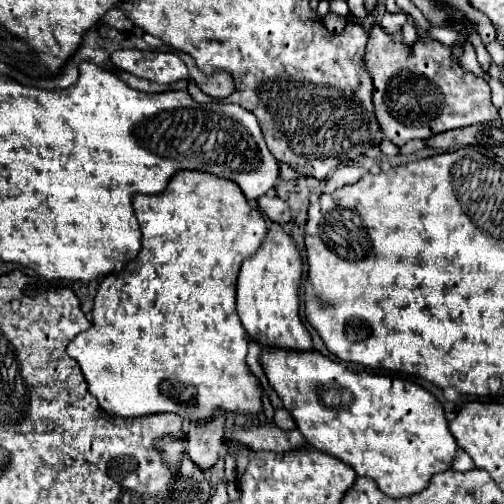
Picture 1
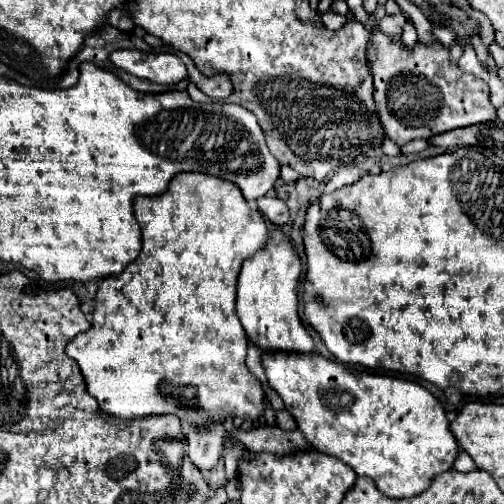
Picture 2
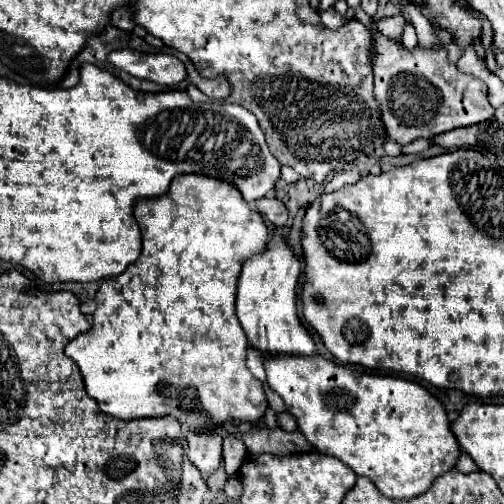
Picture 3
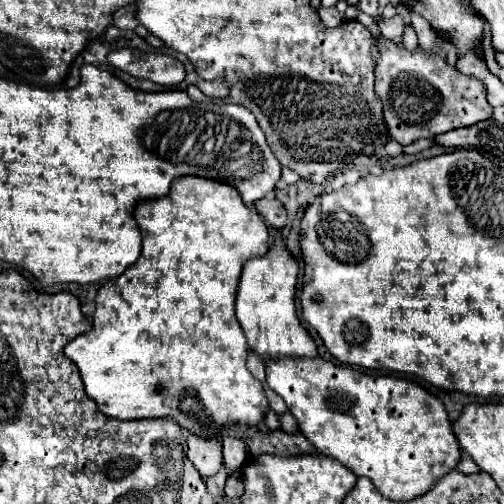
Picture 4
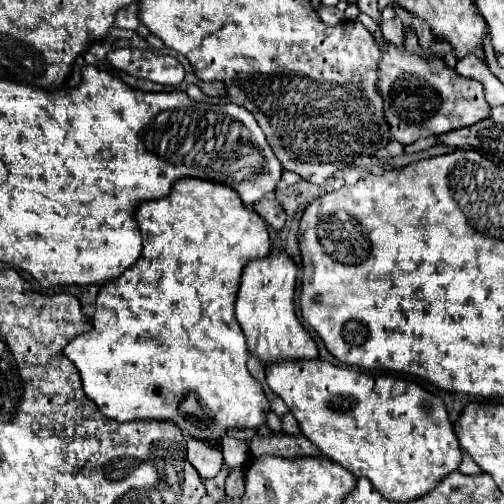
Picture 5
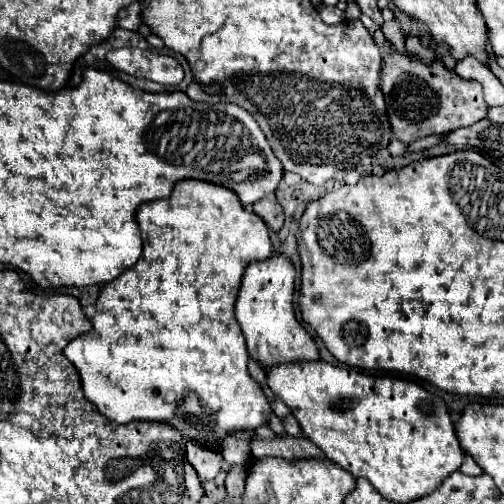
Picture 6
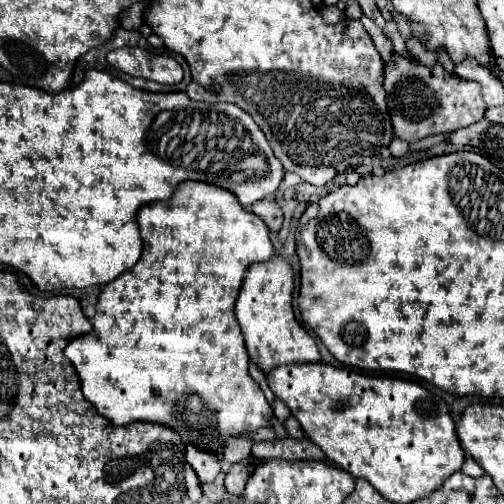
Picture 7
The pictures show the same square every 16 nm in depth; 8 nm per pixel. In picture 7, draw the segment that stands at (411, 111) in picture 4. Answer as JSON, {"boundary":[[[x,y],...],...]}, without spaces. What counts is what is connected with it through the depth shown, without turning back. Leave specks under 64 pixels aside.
{"boundary":[[[394,56],[394,60],[384,68],[384,88],[388,92],[388,110],[392,112],[396,138],[418,142],[426,136],[454,132],[482,120],[486,104],[482,100],[478,82],[460,80],[444,72],[440,64],[434,68],[424,68],[400,56]]]}

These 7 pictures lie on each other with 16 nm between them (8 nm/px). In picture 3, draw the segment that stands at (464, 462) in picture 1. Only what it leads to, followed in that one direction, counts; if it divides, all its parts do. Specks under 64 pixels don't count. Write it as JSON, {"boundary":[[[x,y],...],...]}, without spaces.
{"boundary":[[[460,452],[460,460],[456,464],[456,470],[464,472],[464,474],[470,474],[470,472],[478,472],[478,466],[474,464],[474,460],[466,452]]]}

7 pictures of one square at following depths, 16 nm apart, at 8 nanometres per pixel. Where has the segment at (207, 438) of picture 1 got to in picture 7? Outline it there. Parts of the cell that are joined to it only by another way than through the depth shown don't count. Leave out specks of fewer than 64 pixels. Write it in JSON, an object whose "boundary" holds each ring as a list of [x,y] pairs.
{"boundary":[[[192,444],[186,446],[186,462],[194,468],[200,484],[214,482],[220,472],[220,460],[216,460],[216,456],[208,456],[208,452],[200,452]]]}

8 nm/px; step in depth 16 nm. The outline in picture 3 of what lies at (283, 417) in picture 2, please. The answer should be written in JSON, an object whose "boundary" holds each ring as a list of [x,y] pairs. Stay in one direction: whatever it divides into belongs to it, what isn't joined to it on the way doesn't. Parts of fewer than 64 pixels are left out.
{"boundary":[[[290,412],[278,414],[278,422],[280,422],[280,428],[286,430],[286,432],[296,432],[298,430],[298,424],[296,424],[296,420],[294,420],[294,416]]]}

